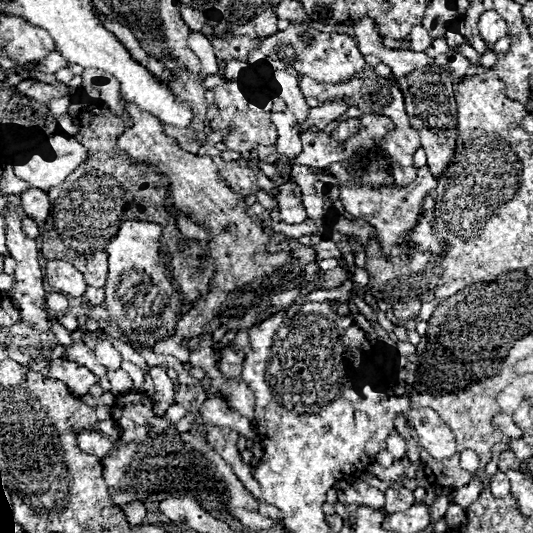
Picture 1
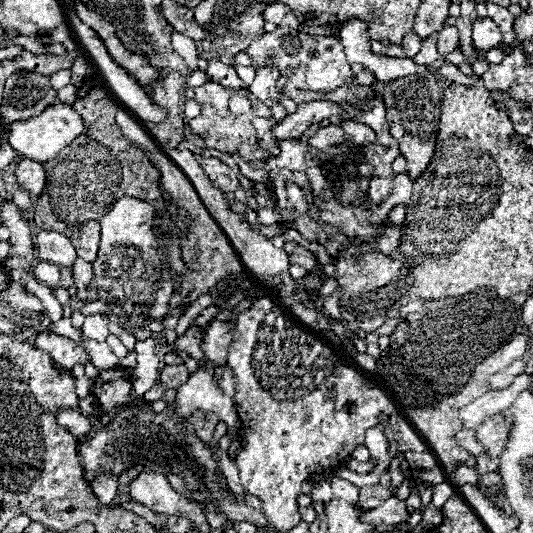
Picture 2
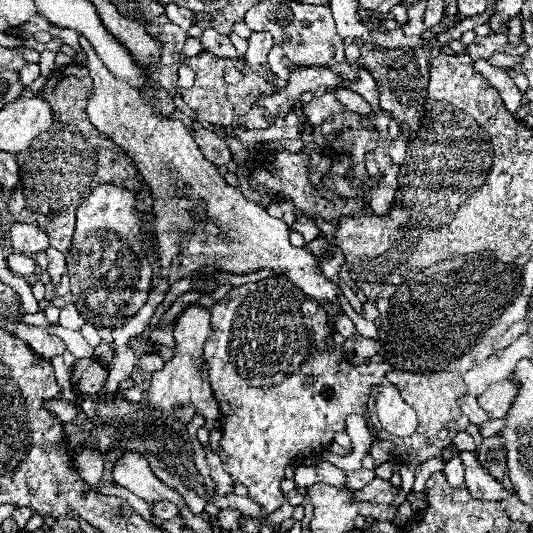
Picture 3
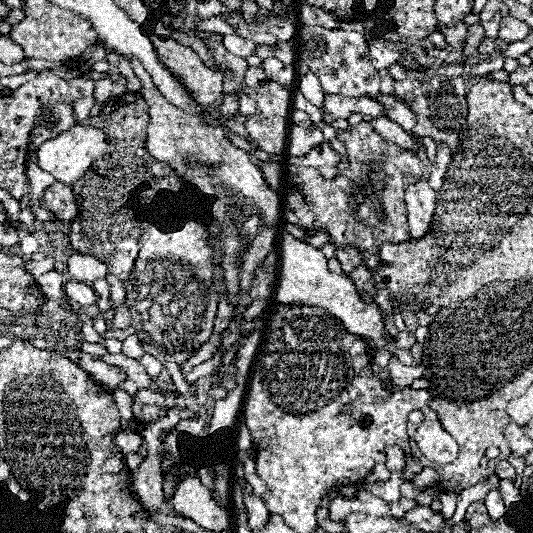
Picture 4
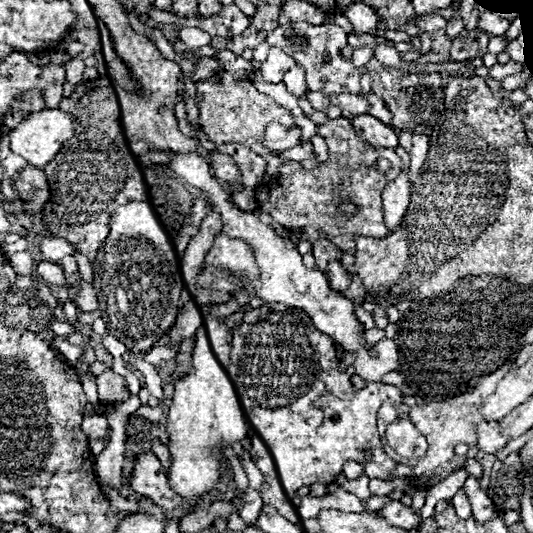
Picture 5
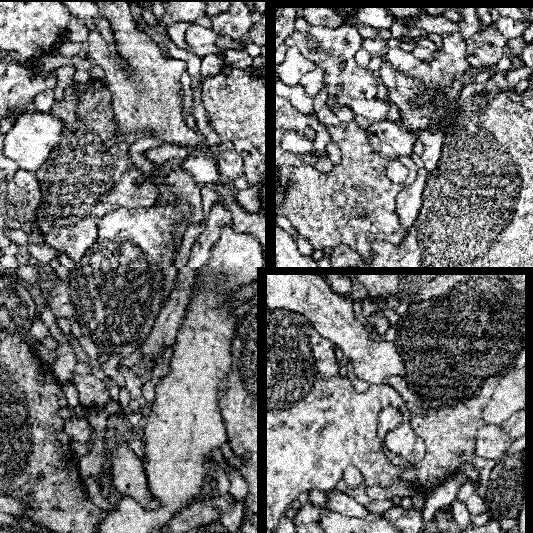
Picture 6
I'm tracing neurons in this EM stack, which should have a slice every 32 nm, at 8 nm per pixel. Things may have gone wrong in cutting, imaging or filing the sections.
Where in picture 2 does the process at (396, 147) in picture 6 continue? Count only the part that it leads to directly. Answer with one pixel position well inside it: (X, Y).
(358, 135)

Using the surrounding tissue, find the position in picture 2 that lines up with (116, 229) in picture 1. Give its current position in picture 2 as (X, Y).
(109, 206)

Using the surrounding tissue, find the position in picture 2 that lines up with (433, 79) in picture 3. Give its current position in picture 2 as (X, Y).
(445, 107)

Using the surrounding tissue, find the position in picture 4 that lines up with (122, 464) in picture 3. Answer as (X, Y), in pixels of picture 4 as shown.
(183, 494)

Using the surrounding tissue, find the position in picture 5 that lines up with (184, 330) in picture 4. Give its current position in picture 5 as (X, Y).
(148, 313)

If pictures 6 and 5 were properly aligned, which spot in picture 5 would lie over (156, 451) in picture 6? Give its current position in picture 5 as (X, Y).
(175, 448)

